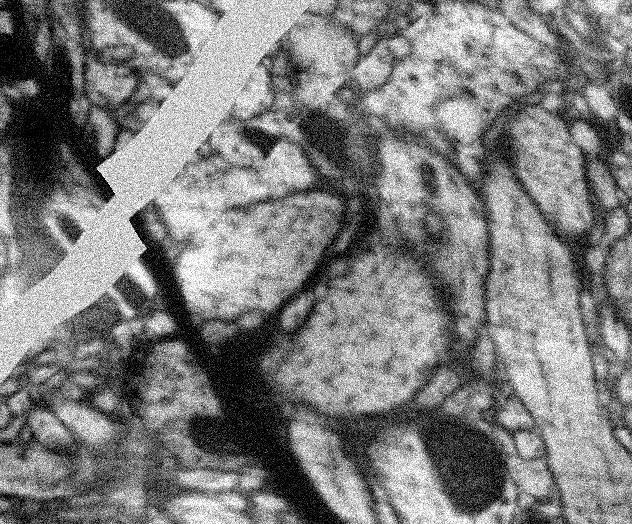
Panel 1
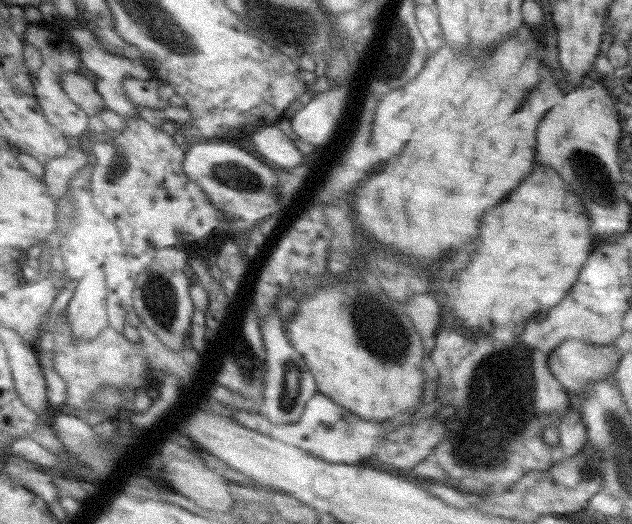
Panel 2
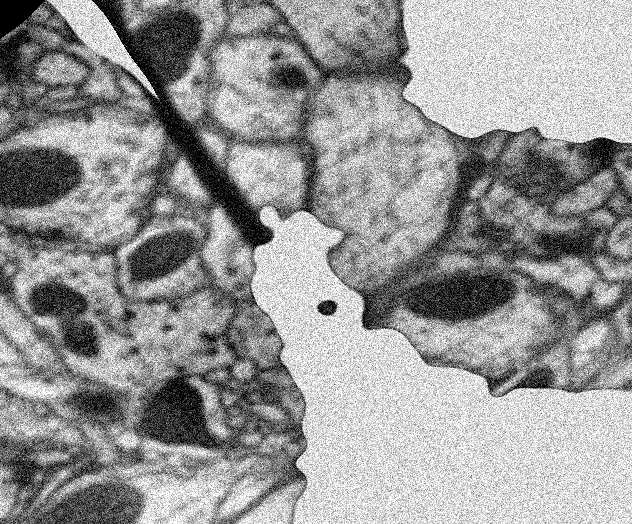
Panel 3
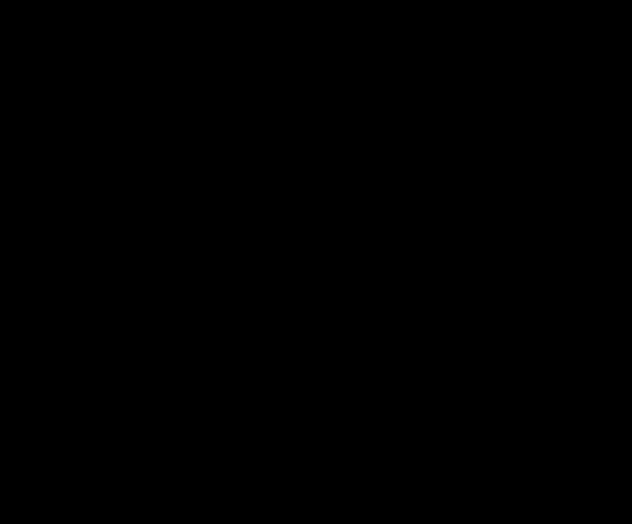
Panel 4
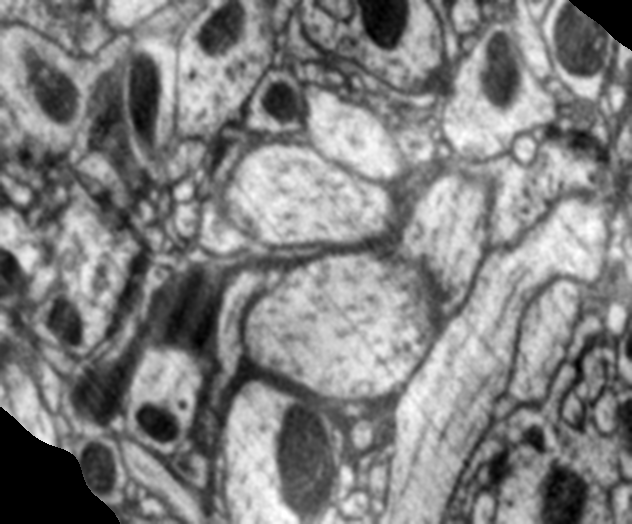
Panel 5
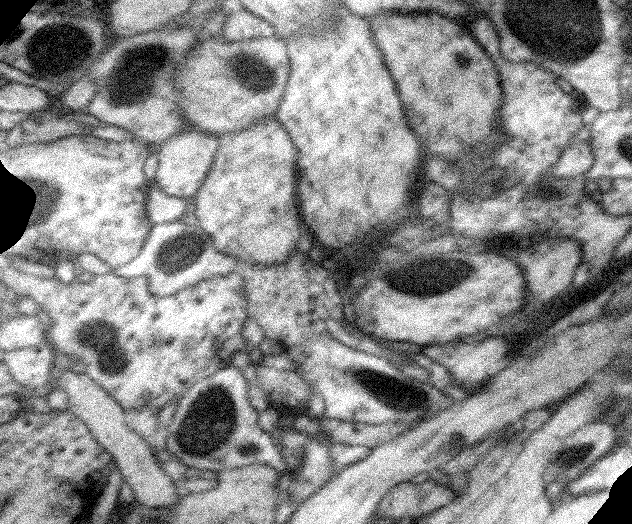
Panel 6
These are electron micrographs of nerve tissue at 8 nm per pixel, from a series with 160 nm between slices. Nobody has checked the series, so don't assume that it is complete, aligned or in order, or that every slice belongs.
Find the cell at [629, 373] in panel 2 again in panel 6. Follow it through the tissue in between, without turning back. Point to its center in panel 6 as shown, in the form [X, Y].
[567, 24]

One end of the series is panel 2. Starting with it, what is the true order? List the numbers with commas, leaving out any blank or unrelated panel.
2, 6, 3, 5, 1

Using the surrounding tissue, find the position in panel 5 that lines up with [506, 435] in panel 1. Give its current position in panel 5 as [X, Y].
[352, 482]

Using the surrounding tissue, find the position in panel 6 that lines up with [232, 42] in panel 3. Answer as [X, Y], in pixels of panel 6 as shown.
[226, 61]

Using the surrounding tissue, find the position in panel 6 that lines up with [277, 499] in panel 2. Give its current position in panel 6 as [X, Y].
[492, 440]

